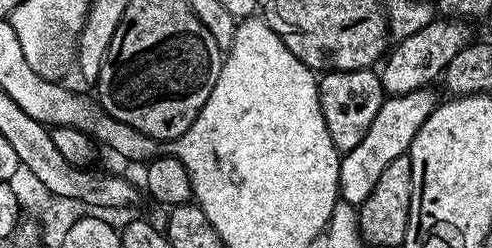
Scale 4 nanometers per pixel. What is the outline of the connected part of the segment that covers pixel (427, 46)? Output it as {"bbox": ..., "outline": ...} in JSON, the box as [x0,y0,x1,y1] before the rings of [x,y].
{"bbox":[379,16,475,95],"outline":[[[437,16],[432,22],[419,28],[419,32],[411,32],[411,36],[400,39],[396,43],[397,47],[393,46],[388,51],[387,57],[379,66],[381,87],[386,95],[406,94],[432,87],[432,82],[436,78],[438,81],[444,75],[447,64],[455,60],[456,54],[463,52],[463,48],[467,48],[474,41],[475,34],[469,31],[469,26],[468,21],[459,18]]]}

